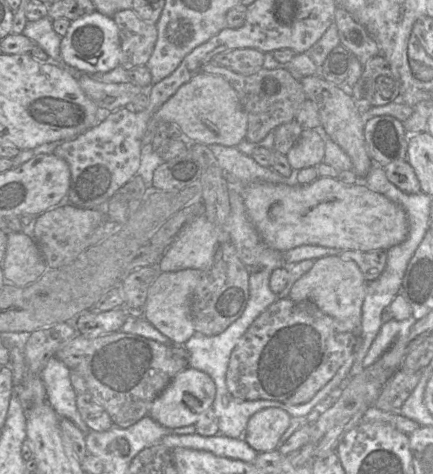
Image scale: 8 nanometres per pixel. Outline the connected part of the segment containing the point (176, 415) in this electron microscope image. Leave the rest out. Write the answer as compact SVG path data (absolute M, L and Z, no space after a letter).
M188 367L179 372L156 398L149 415L168 428L195 425L202 414L212 407L215 396L216 386L213 379L203 371Z

